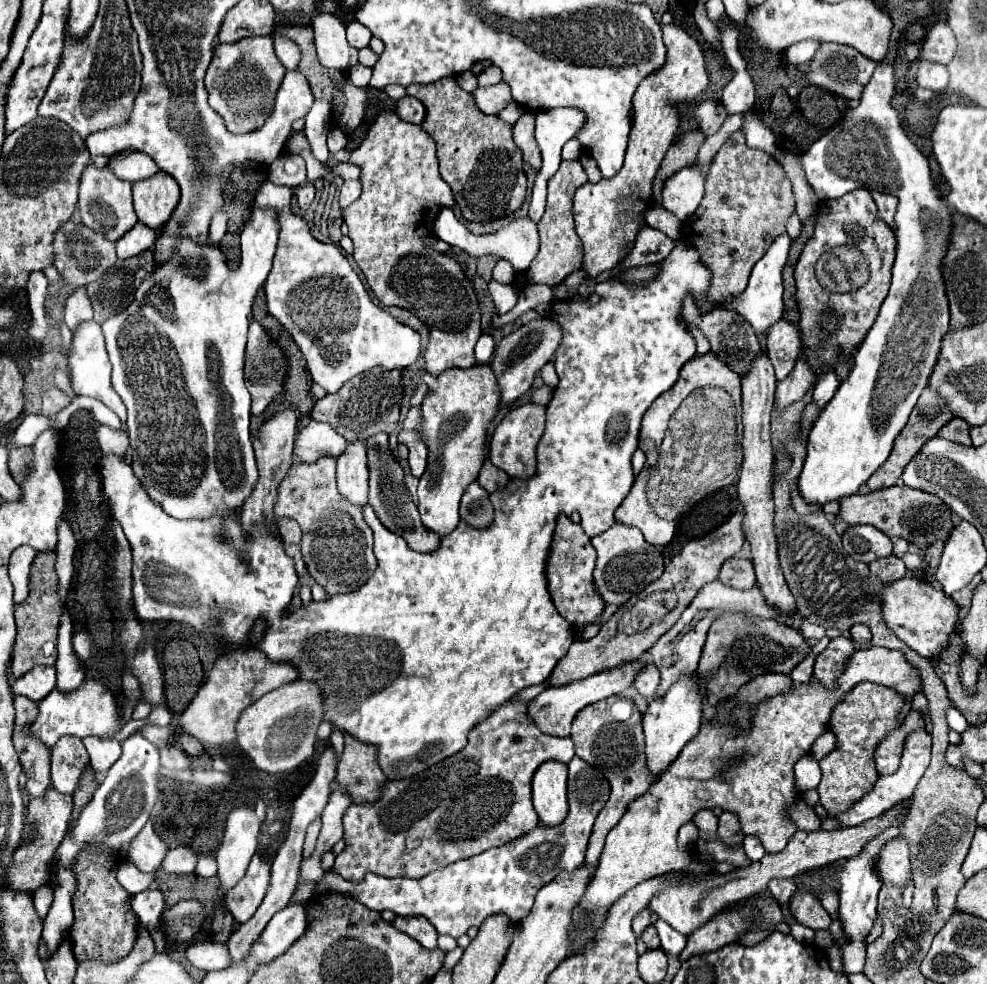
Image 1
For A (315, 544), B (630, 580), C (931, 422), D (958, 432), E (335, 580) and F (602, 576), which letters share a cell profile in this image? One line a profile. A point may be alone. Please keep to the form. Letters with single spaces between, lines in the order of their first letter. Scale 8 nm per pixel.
A E
B F
C
D

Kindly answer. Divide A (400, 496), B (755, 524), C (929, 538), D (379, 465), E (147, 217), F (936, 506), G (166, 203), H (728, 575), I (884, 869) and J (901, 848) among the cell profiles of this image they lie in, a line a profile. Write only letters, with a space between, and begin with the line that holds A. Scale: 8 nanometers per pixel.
A D
B
C F
E G
H
I J

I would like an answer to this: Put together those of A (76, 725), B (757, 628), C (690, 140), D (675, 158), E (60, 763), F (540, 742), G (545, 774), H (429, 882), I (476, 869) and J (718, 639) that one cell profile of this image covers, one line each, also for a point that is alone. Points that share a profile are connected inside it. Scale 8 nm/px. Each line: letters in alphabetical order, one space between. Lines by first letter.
A
B J
C D
E
F
G
H I

